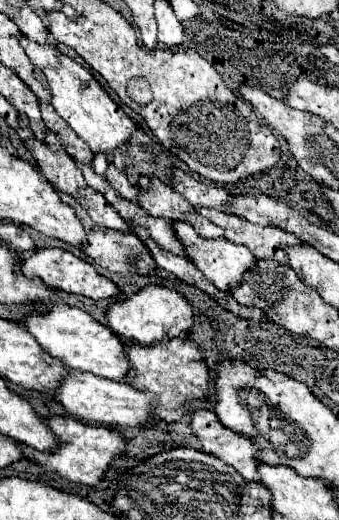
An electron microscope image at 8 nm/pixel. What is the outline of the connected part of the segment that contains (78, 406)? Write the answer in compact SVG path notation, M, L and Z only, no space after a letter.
M69 370L65 378L55 388L55 400L75 418L85 422L97 422L101 426L145 426L147 420L153 416L151 402L155 400L153 394L135 390L125 382L115 382L107 378L99 378L95 374L83 370Z

